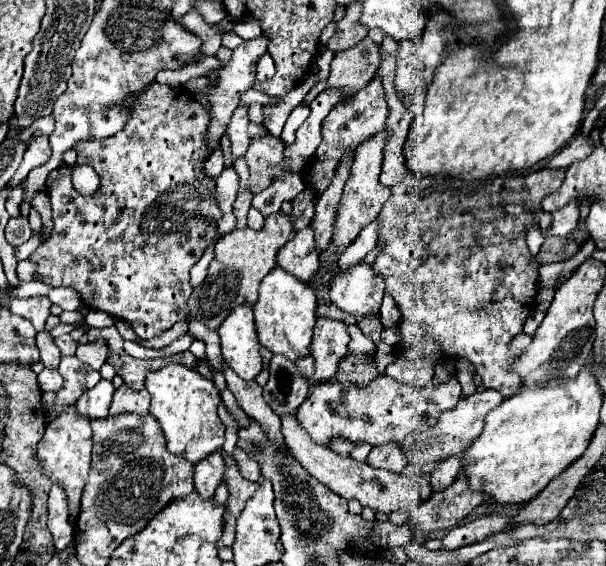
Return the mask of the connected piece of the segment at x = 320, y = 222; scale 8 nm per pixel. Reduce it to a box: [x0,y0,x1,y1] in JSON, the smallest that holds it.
[311,156,353,252]

